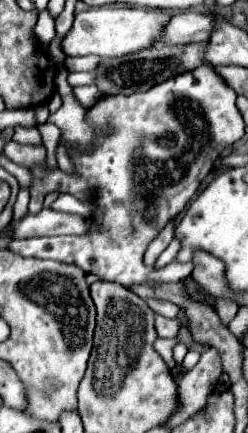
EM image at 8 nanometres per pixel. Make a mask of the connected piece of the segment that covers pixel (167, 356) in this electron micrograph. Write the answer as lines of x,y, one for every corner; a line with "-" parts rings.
156,339
156,343
154,343
156,353
164,359
164,363
166,363
170,369
174,369
174,367
176,367
174,357
172,357
172,347
174,347
176,343
178,343
176,339

